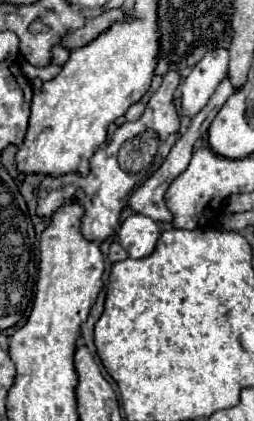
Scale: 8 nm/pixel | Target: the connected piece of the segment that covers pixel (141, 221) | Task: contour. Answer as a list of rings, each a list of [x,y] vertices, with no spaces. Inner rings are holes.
[[[142,214],[128,216],[118,232],[120,244],[126,248],[130,258],[146,258],[154,252],[154,246],[160,238],[160,226]]]

